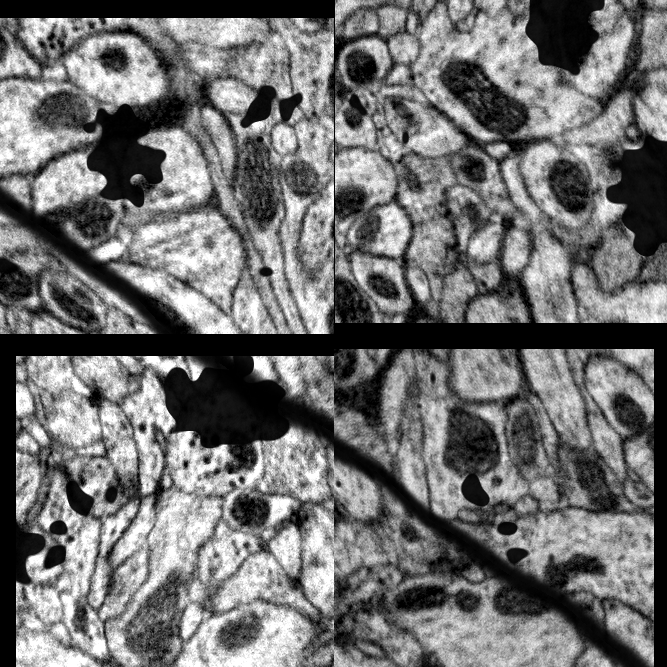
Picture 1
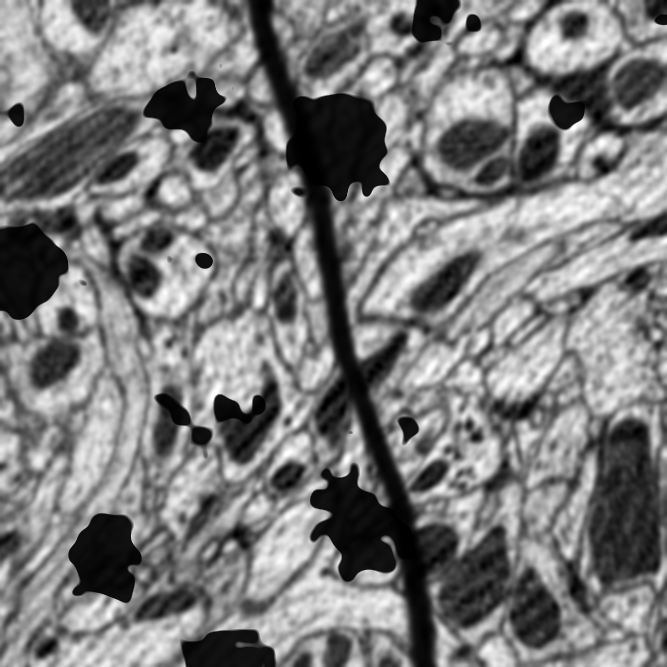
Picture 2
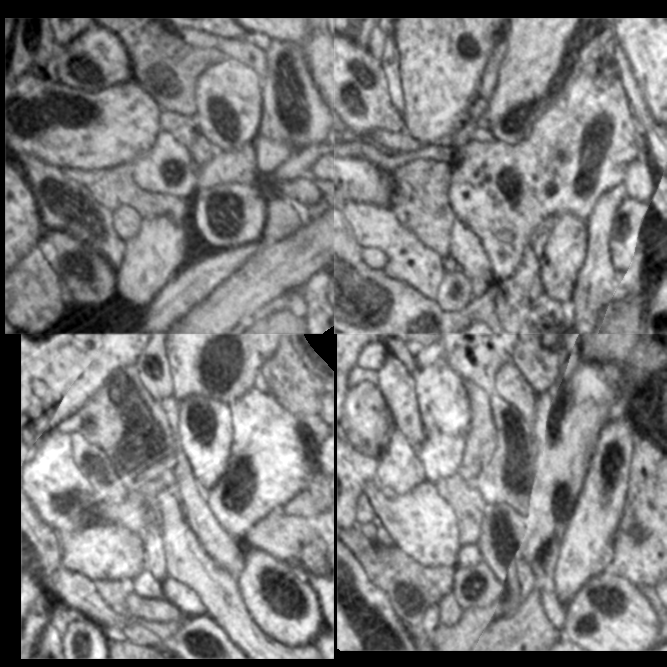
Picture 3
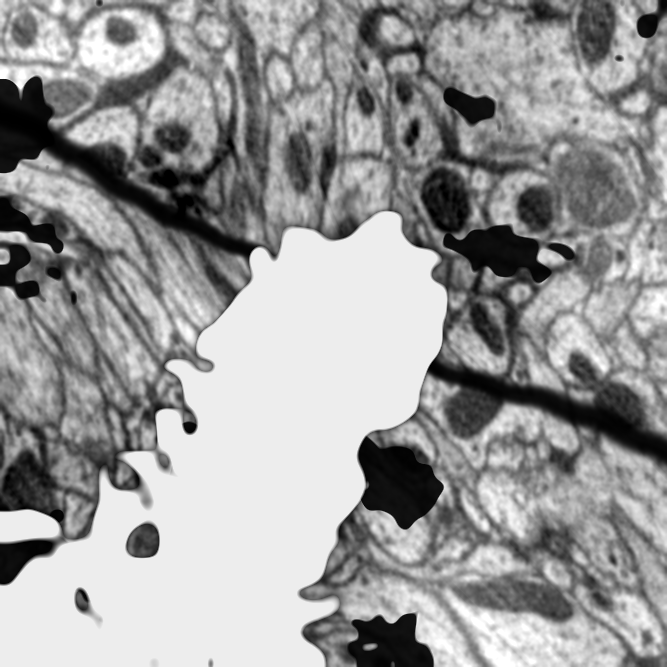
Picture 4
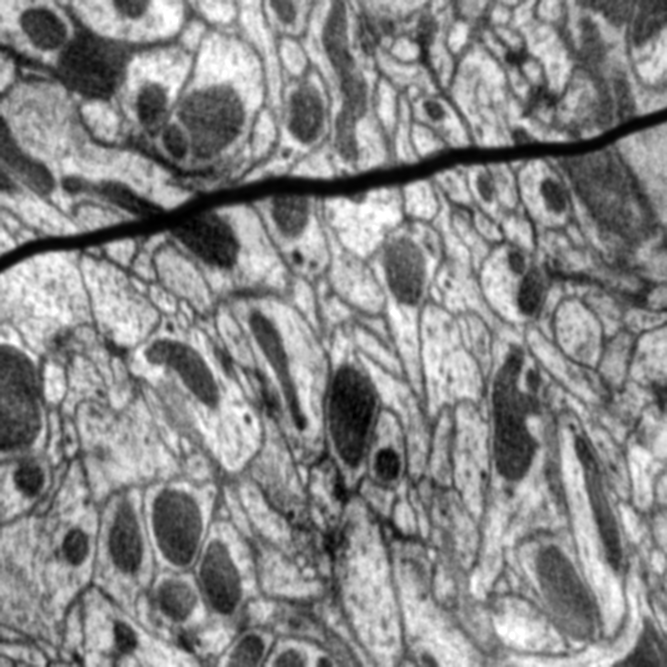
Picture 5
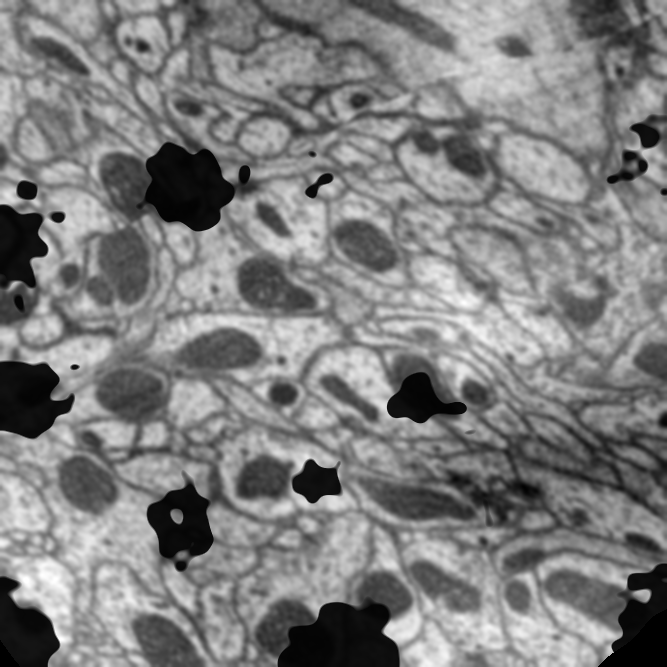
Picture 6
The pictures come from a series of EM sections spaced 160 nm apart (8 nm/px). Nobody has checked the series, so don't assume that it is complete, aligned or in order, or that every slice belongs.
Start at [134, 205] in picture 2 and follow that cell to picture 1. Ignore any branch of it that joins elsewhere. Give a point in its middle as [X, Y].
[515, 252]

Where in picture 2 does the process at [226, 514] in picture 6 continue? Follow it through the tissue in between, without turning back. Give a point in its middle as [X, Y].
[617, 363]

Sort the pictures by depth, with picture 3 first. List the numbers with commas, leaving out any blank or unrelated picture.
3, 1, 4, 2, 5, 6

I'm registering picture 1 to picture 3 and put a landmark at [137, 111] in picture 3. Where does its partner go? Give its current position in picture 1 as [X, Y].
[368, 183]

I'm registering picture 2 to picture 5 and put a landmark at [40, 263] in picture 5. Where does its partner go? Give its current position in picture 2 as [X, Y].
[609, 321]

